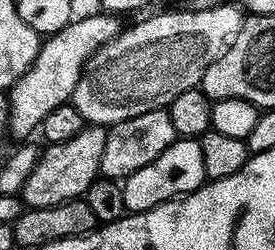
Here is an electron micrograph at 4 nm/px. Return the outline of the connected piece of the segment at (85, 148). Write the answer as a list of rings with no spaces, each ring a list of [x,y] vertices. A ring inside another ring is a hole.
[[[84,126],[81,134],[69,138],[69,142],[47,144],[40,151],[39,160],[33,166],[21,193],[27,208],[57,208],[69,200],[86,197],[89,186],[100,179],[101,154],[105,150],[107,128],[103,126]]]

